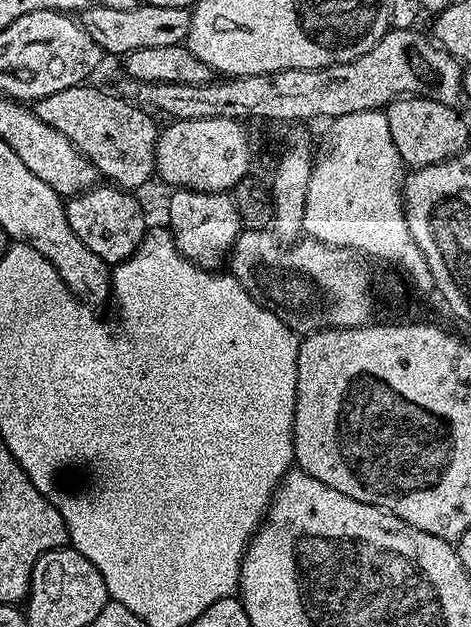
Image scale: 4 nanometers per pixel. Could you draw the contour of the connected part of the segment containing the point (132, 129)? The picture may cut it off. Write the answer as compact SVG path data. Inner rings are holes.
M87 83L79 84L66 90L58 90L58 94L50 94L46 98L35 101L34 111L46 126L58 130L58 134L66 134L73 146L94 165L97 173L104 176L105 181L111 182L115 187L125 190L137 190L148 179L153 179L156 170L156 138L158 124L153 117L144 112L135 104L113 94L111 91L103 92L100 88L88 88Z

